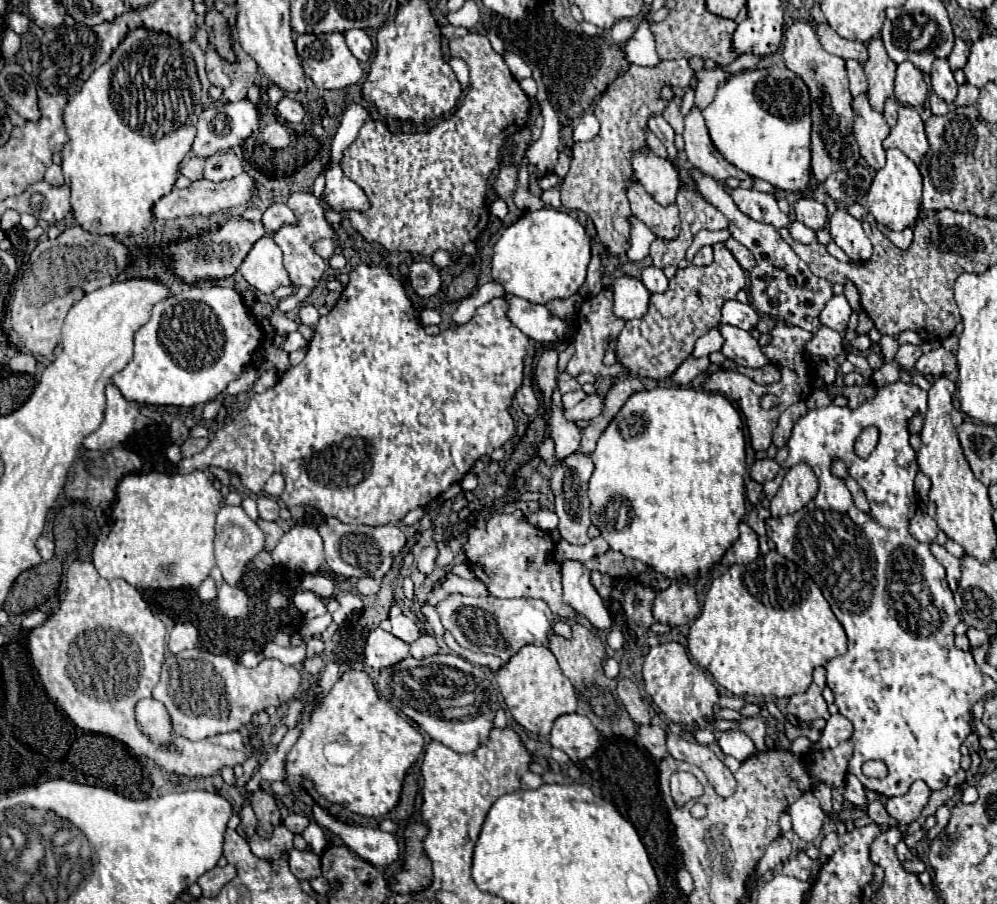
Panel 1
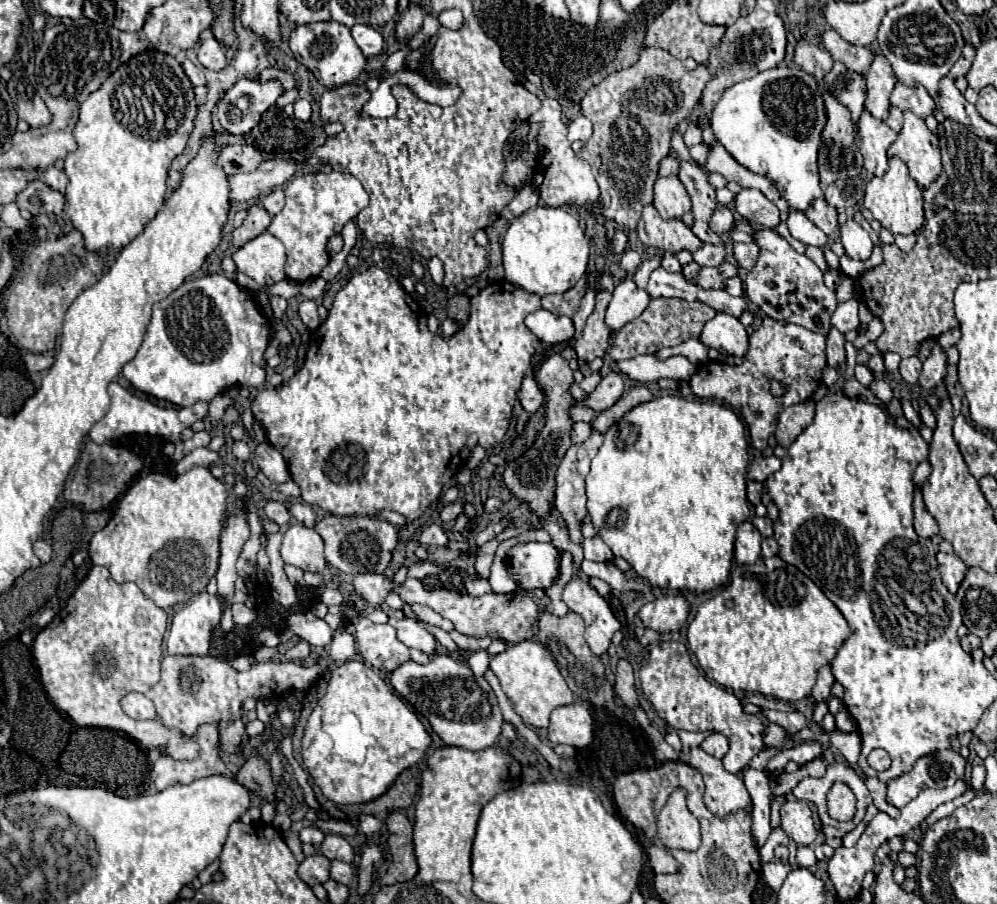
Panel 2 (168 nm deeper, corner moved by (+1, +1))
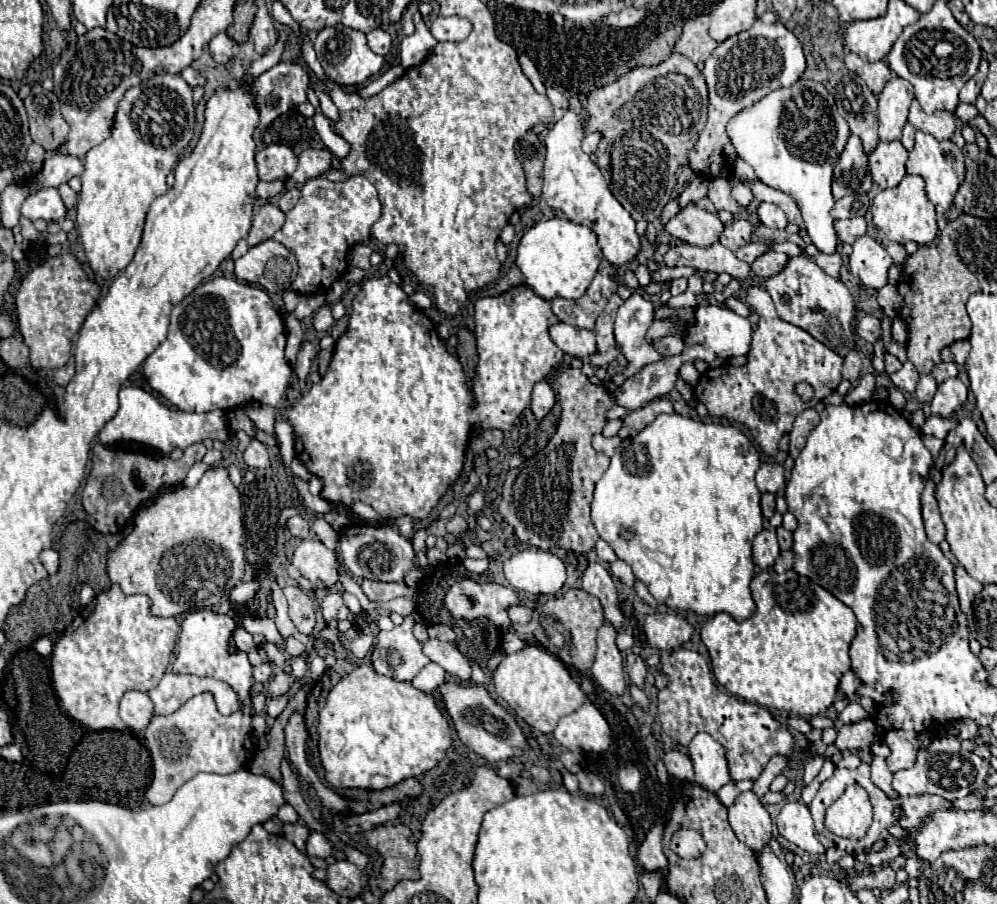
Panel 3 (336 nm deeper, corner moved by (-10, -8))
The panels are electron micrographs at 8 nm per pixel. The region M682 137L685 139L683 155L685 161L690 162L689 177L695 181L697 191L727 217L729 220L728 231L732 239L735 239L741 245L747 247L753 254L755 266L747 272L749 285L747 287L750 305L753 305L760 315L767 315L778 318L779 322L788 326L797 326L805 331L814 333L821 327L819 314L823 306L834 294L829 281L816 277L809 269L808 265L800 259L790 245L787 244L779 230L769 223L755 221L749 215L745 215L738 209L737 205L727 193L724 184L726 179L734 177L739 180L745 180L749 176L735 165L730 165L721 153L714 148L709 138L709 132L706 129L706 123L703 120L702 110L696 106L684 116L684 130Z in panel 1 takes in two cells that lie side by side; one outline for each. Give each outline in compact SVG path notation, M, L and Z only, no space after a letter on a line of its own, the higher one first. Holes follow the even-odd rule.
M696 106L684 116L684 130L682 137L685 139L683 155L685 161L690 162L692 167L708 173L719 182L724 182L729 177L745 180L749 176L735 165L730 165L721 153L714 148L703 120L702 110Z
M691 167L689 177L695 181L697 191L727 217L729 220L728 231L732 239L747 247L753 254L755 266L747 272L749 285L747 287L750 305L753 305L760 315L778 318L779 322L788 326L797 326L805 331L814 333L821 327L819 314L823 306L834 294L829 281L816 277L808 265L800 259L790 245L787 244L779 230L769 223L755 221L749 215L745 215L727 193L724 184L703 173L696 167Z

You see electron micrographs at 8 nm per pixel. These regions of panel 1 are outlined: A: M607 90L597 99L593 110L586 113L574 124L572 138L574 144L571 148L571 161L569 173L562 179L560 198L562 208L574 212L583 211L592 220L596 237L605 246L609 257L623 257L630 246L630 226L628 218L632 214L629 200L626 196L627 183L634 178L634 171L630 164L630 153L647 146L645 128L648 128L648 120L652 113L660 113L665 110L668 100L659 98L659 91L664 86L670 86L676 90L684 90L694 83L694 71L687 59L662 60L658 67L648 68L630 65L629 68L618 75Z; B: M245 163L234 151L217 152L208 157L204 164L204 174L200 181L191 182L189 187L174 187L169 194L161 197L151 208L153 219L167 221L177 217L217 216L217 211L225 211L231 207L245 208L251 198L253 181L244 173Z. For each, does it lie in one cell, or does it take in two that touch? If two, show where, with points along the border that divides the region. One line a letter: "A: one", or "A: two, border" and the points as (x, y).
A: two, border (594, 111), (594, 115), (599, 121), (598, 132), (589, 140), (575, 142)
B: two, border (243, 172), (221, 182), (212, 182), (203, 178)

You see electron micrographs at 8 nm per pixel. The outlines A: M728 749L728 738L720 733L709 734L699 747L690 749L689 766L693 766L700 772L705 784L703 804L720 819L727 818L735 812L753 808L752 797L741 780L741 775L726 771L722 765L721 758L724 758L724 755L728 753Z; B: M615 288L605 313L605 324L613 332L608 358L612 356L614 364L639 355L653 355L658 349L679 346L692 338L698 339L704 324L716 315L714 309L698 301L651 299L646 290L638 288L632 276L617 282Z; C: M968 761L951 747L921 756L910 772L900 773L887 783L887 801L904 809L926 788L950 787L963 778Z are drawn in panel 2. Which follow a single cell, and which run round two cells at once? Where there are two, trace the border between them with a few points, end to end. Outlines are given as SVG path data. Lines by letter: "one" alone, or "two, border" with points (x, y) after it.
A: two, border (698, 747), (701, 747), (709, 755), (720, 759)
B: two, border (651, 299), (635, 318), (613, 333)
C: one

